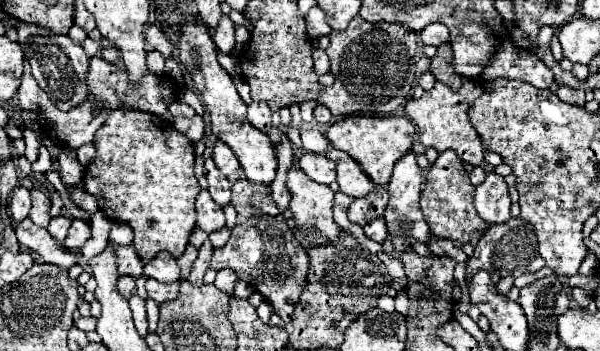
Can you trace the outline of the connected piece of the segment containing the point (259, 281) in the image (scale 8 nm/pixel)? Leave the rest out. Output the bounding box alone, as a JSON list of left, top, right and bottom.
[210,179,308,323]

